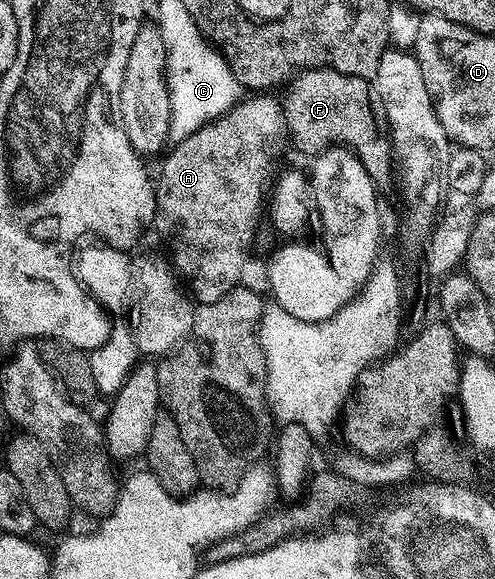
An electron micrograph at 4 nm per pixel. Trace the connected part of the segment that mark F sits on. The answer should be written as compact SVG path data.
M312 70L296 79L290 88L291 93L285 99L285 111L292 145L295 143L305 155L315 158L332 146L337 146L337 136L343 132L343 144L349 142L349 150L357 146L356 152L361 152L359 160L363 169L371 175L372 181L380 182L390 178L391 162L393 164L390 135L386 136L385 142L375 142L373 128L387 126L387 119L377 107L372 85L368 81L356 76L342 76L330 70Z

